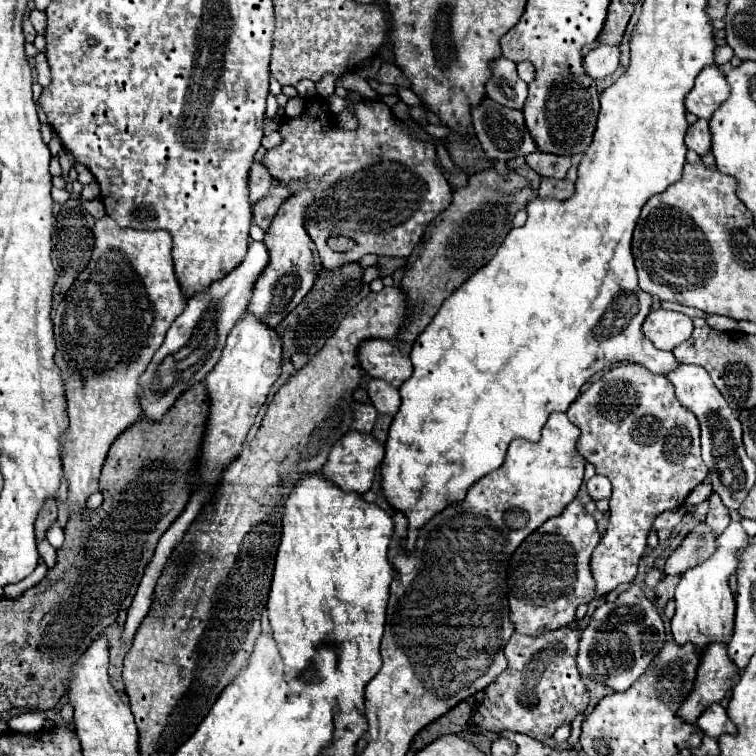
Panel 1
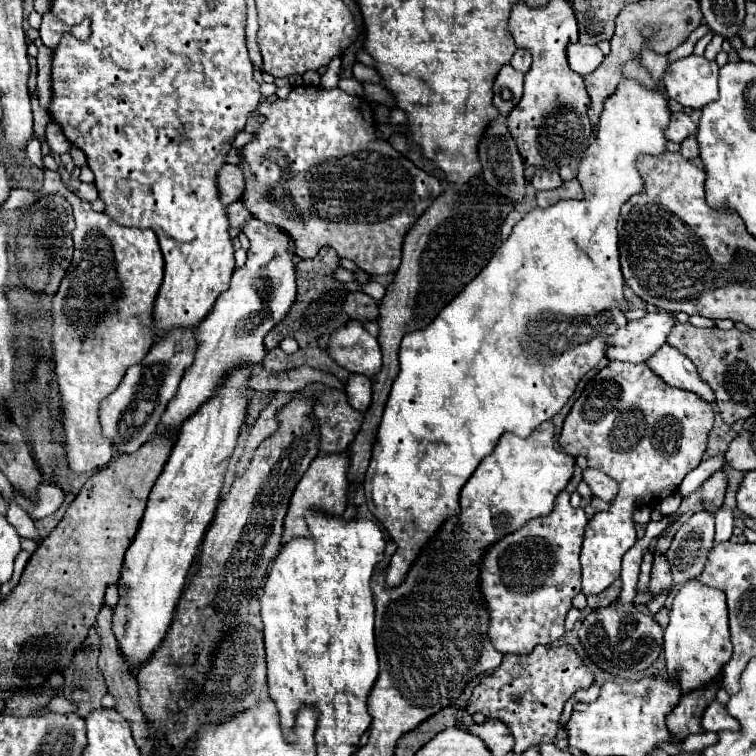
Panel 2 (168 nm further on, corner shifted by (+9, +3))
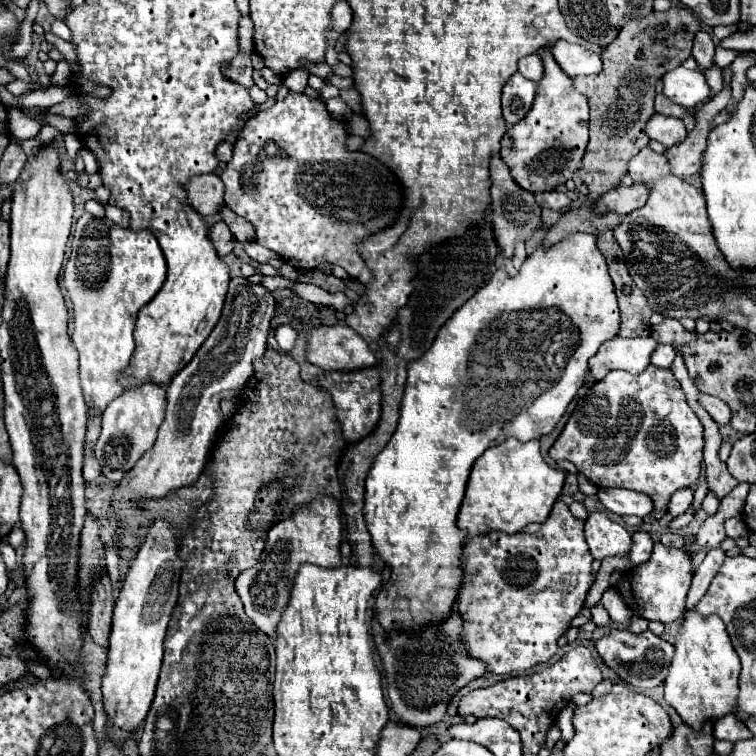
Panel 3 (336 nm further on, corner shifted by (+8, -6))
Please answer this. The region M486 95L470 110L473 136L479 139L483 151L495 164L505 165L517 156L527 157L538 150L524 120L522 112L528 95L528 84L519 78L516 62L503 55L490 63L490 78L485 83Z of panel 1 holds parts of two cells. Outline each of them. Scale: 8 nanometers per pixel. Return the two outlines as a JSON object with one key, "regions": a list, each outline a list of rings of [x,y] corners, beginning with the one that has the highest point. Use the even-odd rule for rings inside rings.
{"regions":[[[[503,55],[490,63],[490,78],[485,83],[486,96],[507,108],[523,109],[528,84],[519,78],[516,62]]],[[[485,95],[477,106],[471,108],[470,114],[472,134],[479,139],[483,151],[495,164],[499,165],[499,162],[502,162],[502,165],[505,165],[512,158],[527,157],[528,154],[538,150],[537,144],[533,141],[527,128],[522,109],[507,108]]]]}

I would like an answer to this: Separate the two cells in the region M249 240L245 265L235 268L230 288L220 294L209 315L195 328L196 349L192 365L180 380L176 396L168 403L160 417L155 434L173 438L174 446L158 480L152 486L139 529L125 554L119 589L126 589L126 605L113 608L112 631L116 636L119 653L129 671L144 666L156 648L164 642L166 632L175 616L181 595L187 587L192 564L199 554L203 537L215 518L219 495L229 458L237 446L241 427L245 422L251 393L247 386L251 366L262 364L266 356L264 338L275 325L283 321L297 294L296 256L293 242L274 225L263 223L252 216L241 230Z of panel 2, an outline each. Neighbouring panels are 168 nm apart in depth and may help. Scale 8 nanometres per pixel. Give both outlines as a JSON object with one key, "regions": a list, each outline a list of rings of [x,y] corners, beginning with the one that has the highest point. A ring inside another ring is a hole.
{"regions":[[[[253,216],[244,222],[241,232],[250,243],[247,261],[242,267],[235,268],[230,288],[220,294],[212,311],[194,329],[195,359],[184,372],[176,396],[168,403],[163,417],[160,417],[155,434],[162,438],[177,438],[184,421],[216,395],[221,382],[234,369],[262,364],[267,353],[264,338],[286,318],[296,299],[297,259],[288,235]]],[[[251,366],[234,369],[221,382],[216,395],[209,398],[195,415],[184,421],[181,431],[174,439],[170,457],[152,486],[138,532],[125,554],[117,586],[119,589],[126,589],[126,605],[113,608],[112,631],[117,639],[119,653],[124,657],[128,670],[133,673],[136,673],[140,666],[144,666],[152,658],[155,649],[164,642],[166,632],[172,626],[181,595],[187,587],[192,564],[199,554],[203,537],[215,518],[229,458],[237,446],[247,414],[248,400],[251,398],[252,392],[247,386],[250,370]]]]}

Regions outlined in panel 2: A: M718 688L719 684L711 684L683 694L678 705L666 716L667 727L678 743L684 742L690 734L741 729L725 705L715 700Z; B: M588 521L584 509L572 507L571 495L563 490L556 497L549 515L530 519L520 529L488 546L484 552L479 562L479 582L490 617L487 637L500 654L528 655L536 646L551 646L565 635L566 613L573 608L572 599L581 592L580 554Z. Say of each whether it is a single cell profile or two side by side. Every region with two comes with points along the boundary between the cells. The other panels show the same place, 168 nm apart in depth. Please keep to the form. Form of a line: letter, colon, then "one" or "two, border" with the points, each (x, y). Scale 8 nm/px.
A: two, border (715, 700), (704, 710), (701, 716), (700, 722), (704, 731)
B: one

